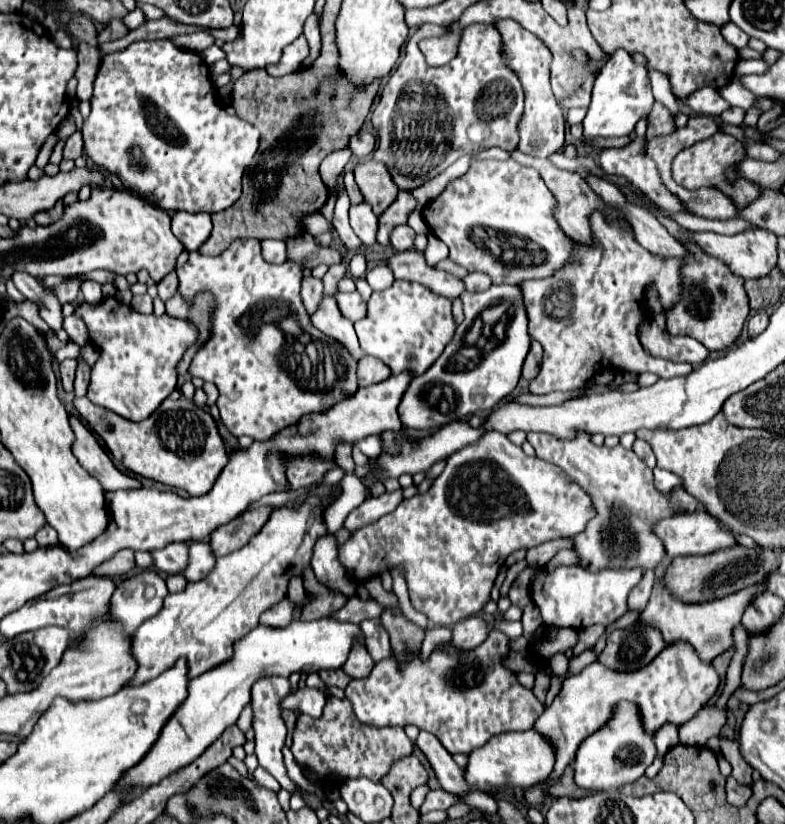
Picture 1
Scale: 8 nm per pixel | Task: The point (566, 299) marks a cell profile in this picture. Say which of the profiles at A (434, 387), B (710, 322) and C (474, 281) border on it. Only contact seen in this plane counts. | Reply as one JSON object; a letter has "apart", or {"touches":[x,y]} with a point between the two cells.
{"A":{"touches":[525,310]},"B":{"touches":[682,287]},"C":"apart"}

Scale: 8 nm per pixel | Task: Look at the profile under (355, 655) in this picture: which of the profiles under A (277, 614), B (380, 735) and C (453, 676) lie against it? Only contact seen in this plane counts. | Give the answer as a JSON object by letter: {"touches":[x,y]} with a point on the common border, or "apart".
{"A":"apart","B":"apart","C":{"touches":[366,674]}}

